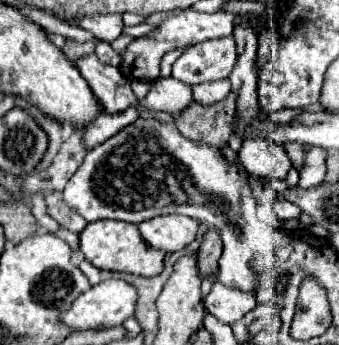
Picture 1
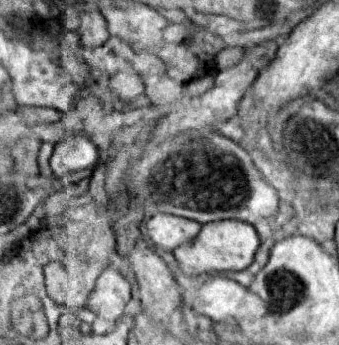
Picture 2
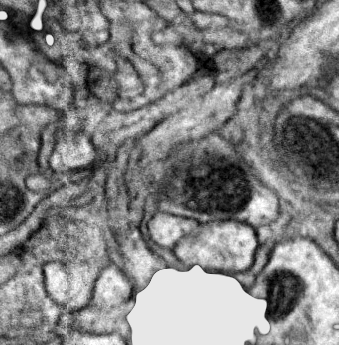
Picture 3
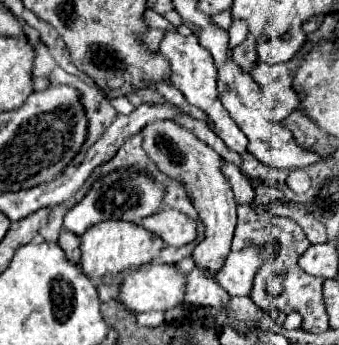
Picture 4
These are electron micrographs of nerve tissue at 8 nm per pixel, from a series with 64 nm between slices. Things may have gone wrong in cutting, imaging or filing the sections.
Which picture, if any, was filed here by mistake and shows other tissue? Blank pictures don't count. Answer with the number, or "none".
none

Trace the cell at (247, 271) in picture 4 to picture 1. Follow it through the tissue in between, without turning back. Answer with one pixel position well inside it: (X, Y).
(229, 306)

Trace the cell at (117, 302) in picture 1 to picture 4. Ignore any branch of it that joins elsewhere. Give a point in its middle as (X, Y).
(156, 288)

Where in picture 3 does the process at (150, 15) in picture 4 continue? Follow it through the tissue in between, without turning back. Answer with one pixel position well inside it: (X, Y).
(201, 21)

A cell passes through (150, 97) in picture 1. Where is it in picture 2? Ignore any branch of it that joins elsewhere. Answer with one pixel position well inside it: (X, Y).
(158, 87)

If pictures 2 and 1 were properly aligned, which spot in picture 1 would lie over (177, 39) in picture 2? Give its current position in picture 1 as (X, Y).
(161, 39)

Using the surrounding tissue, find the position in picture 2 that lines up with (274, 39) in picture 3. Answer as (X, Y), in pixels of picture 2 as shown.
(274, 39)

